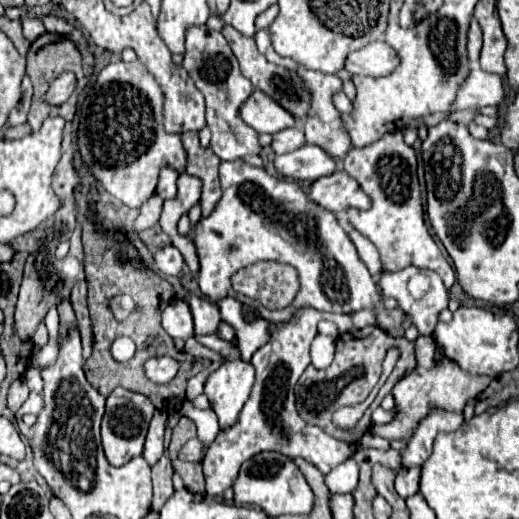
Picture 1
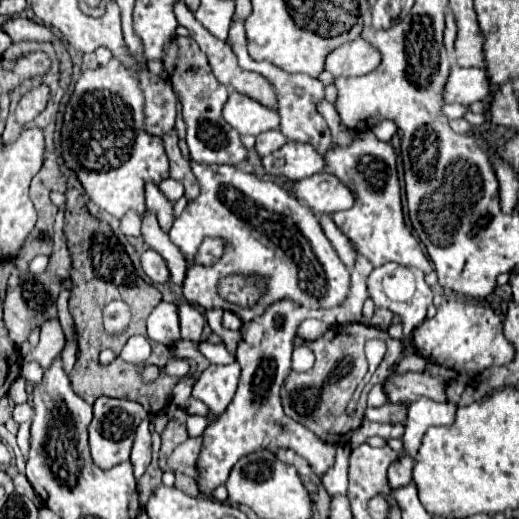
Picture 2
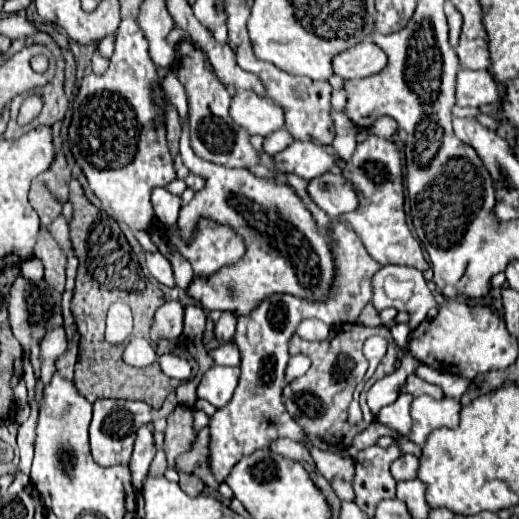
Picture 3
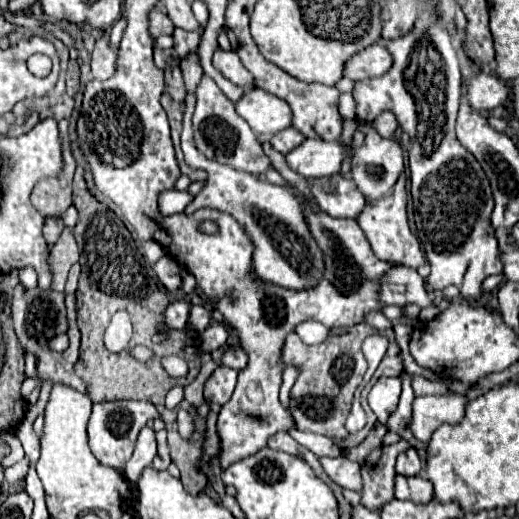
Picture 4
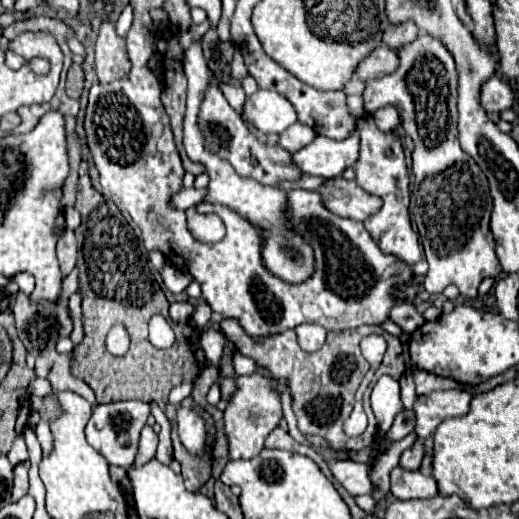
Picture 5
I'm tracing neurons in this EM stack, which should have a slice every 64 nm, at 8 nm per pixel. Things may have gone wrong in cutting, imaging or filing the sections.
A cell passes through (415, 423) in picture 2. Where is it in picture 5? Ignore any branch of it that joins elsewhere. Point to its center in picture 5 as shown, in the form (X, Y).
(431, 410)

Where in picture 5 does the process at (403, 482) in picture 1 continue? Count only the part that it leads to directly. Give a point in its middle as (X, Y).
(410, 460)

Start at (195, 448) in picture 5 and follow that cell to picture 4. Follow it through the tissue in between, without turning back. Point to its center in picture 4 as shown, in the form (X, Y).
(185, 424)

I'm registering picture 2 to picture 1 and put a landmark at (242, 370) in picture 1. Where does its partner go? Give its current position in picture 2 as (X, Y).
(226, 372)

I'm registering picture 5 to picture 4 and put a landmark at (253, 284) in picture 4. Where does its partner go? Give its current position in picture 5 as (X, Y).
(253, 284)

